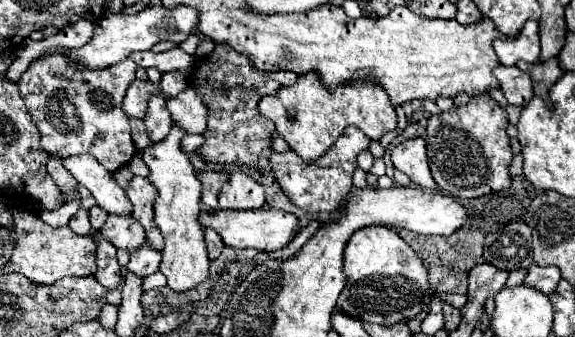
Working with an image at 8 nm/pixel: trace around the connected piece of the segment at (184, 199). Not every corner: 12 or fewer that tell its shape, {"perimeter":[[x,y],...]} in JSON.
{"perimeter":[[185,131],[143,149],[157,187],[161,273],[173,291],[205,281],[203,185]]}

